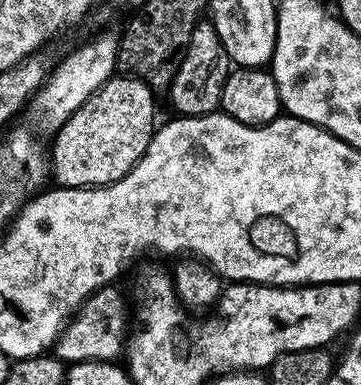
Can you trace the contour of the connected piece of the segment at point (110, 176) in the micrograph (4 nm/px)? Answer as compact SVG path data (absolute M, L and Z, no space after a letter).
M113 76L103 85L69 120L54 131L55 143L49 146L49 174L55 177L60 187L65 186L107 186L123 178L137 164L137 160L151 143L151 136L157 129L155 122L156 91L134 76Z

